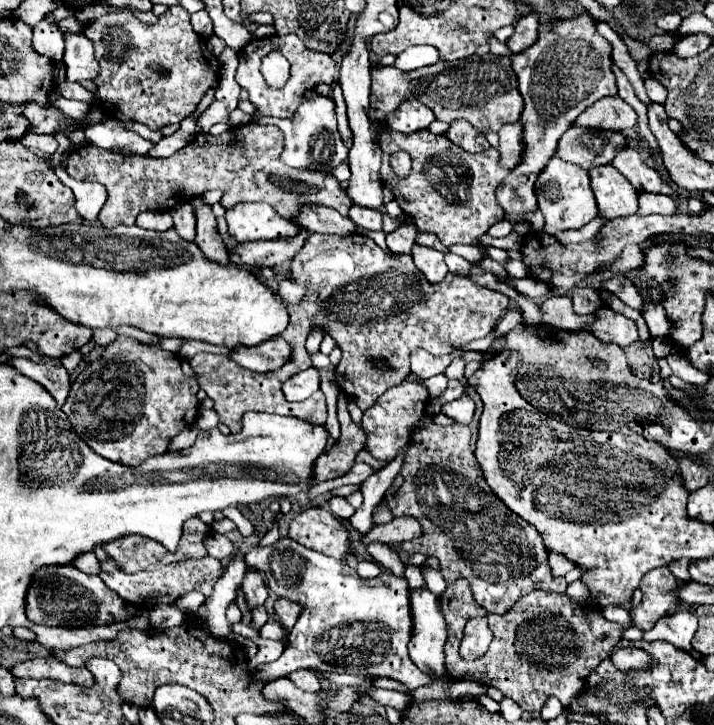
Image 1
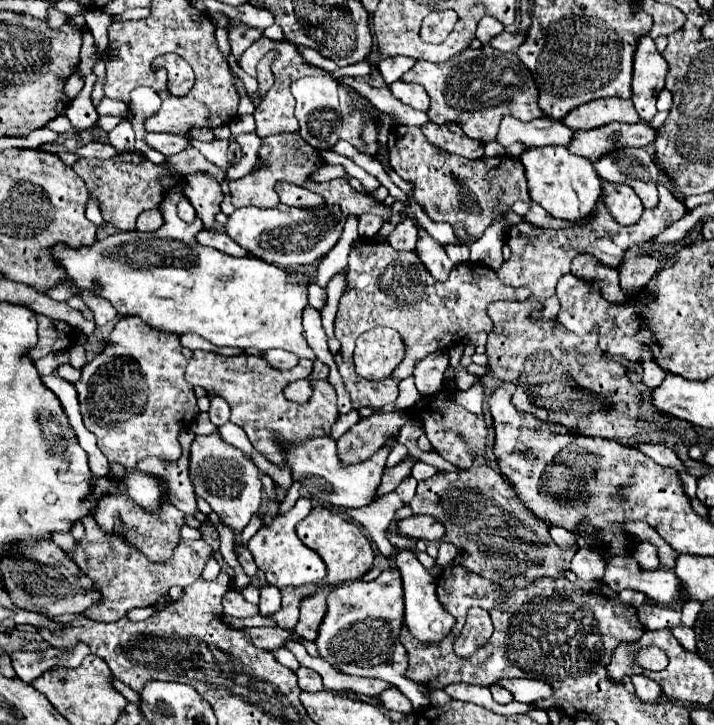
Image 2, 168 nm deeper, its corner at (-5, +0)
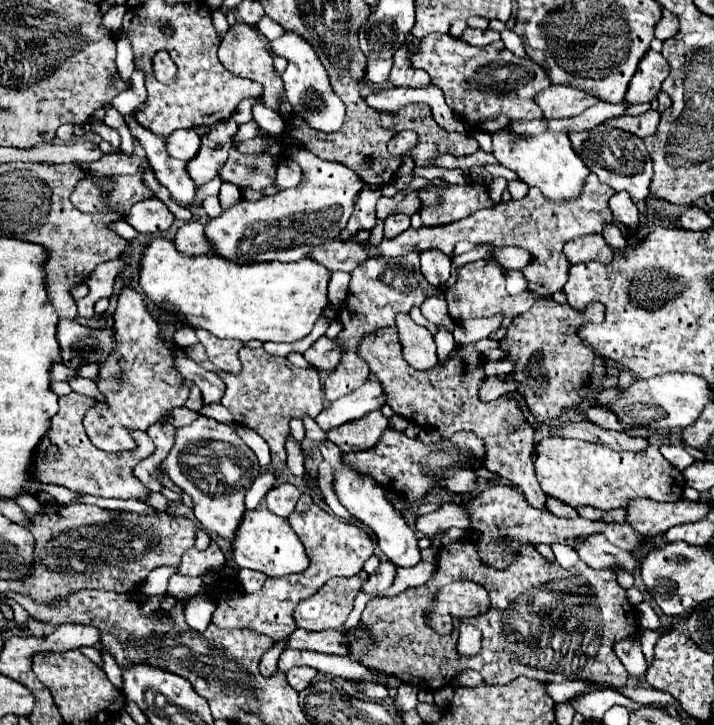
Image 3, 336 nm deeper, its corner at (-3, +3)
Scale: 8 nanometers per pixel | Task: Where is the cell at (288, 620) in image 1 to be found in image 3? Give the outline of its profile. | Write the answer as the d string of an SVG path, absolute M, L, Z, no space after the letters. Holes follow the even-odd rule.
M361 570L357 576L331 578L325 582L317 594L297 606L297 626L309 632L341 630L349 612L353 610L355 596L361 592L361 584L367 578L367 572Z

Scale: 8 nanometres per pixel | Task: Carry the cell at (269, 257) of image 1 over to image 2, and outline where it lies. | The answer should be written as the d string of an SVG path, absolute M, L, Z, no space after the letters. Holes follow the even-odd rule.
M211 229L211 231L199 231L197 241L201 245L209 245L209 247L221 251L221 253L231 255L231 257L249 257L251 255L247 249L239 247L227 233L221 233L221 231L215 231L215 229Z

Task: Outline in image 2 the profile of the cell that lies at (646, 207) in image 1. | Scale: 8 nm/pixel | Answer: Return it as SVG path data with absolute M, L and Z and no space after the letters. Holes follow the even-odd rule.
M623 147L599 159L597 163L593 163L593 167L605 181L619 181L631 185L643 201L645 209L653 209L659 203L655 183L647 183L647 175L659 175L659 169L645 149Z

